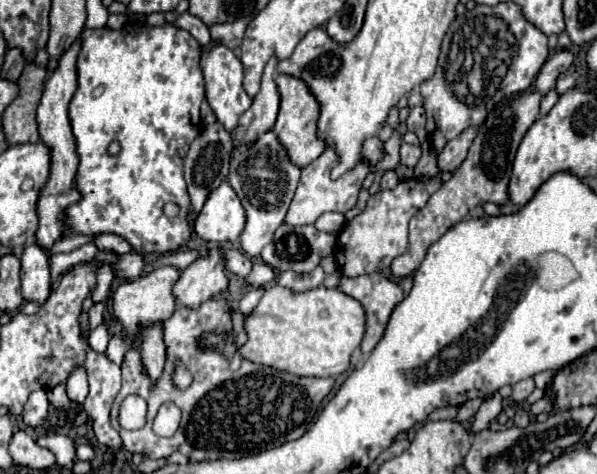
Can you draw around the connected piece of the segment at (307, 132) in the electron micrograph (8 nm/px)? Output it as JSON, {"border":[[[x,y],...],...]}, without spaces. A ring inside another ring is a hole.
{"border":[[[276,75],[274,81],[276,81],[278,93],[280,93],[280,111],[278,111],[278,119],[274,125],[276,139],[280,141],[280,145],[284,145],[288,159],[296,167],[304,169],[312,161],[316,161],[316,157],[320,157],[320,153],[324,151],[324,143],[316,135],[316,121],[320,115],[320,105],[314,99],[314,95],[308,91],[304,81],[300,81],[296,77],[286,77],[286,75]]]}

